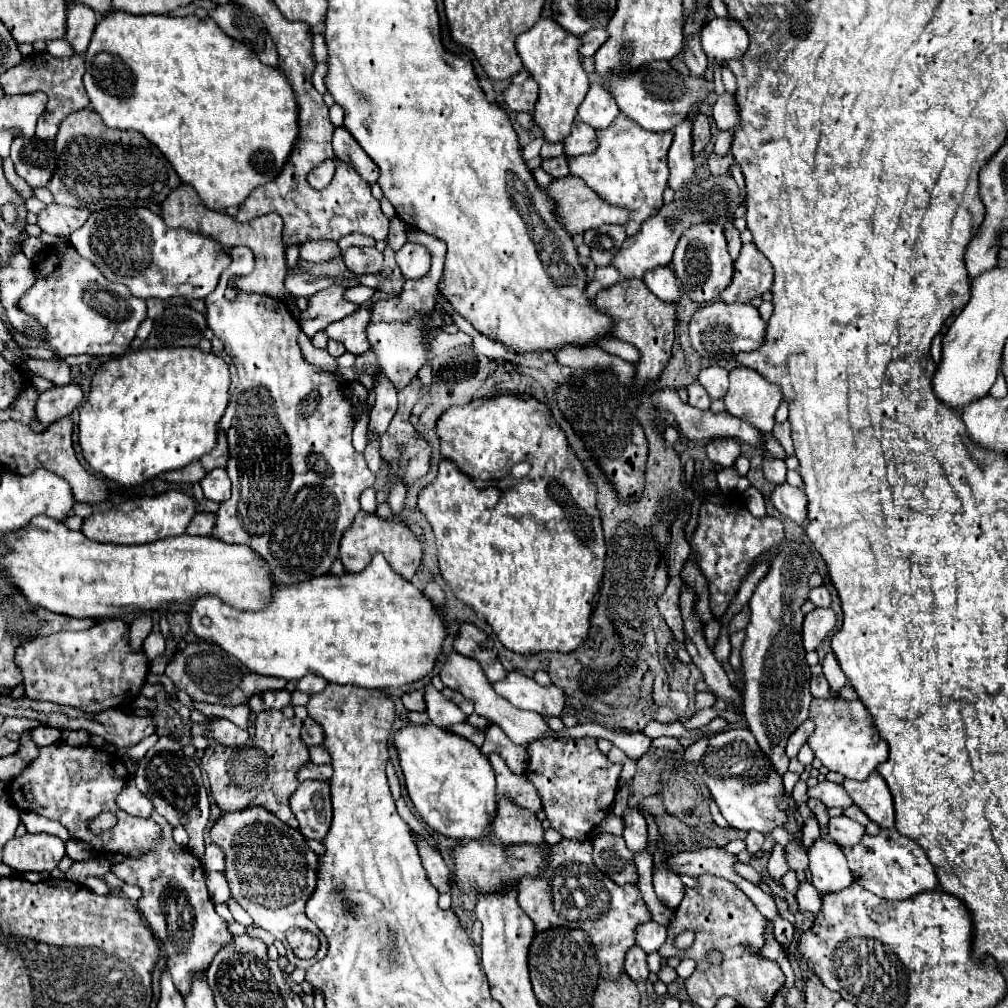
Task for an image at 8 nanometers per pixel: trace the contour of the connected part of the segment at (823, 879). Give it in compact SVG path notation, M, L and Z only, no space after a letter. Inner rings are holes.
M819 839L809 849L809 873L811 883L821 897L841 891L853 883L853 875L847 867L847 859L841 853L841 847Z

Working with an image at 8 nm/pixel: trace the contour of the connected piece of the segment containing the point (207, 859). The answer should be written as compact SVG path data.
M213 843L205 847L203 867L205 867L207 871L223 871L223 867L225 867L225 855L223 855L221 847L217 847L217 845L213 845Z

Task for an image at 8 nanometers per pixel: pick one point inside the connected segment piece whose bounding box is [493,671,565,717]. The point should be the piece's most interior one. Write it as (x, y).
(523, 692)

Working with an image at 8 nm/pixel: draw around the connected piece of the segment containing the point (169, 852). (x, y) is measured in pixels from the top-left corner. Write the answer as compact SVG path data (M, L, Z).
M153 811L151 819L161 827L161 839L157 841L157 847L151 847L139 857L127 857L125 861L113 865L111 871L125 883L133 883L143 891L137 907L153 933L161 939L173 983L179 993L185 995L191 985L191 971L209 967L213 955L221 949L221 943L229 943L229 939L233 939L233 933L229 931L227 921L223 921L215 913L215 907L207 893L205 869L201 867L201 861L185 847L175 845L171 837L173 829L161 815Z

